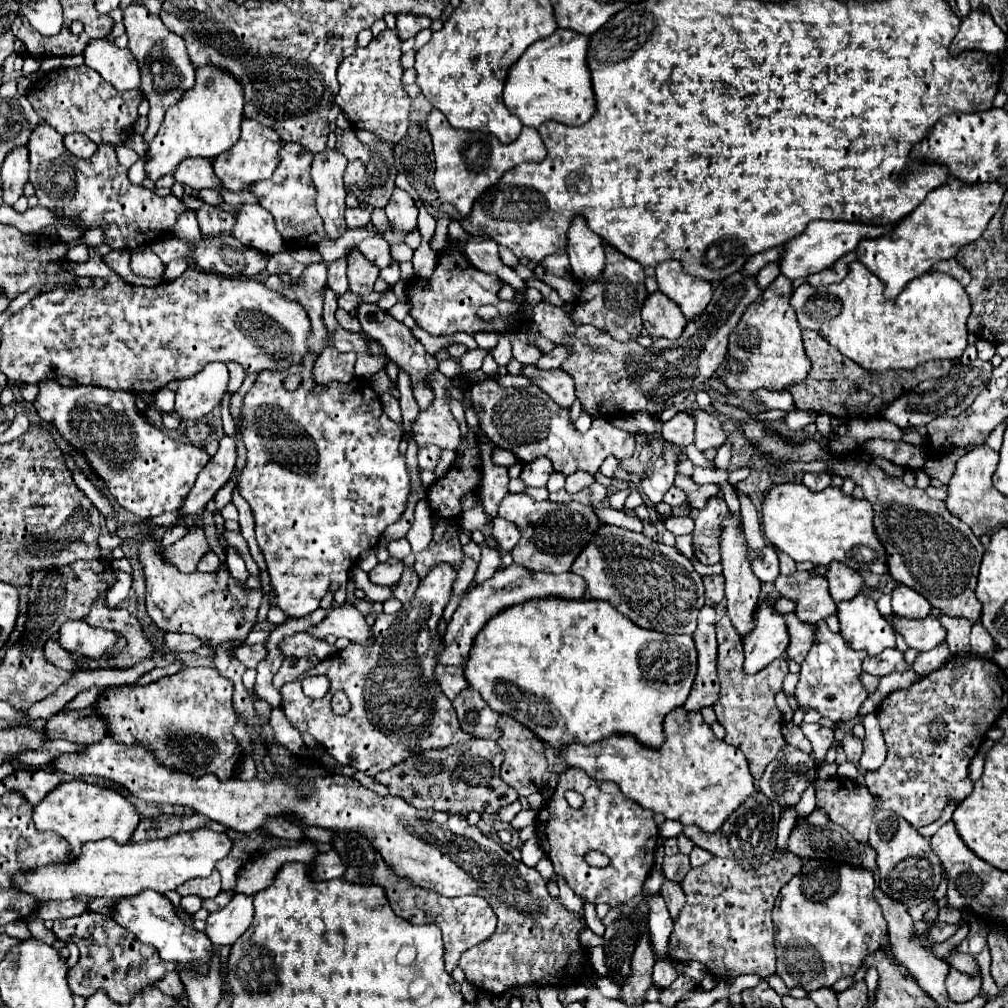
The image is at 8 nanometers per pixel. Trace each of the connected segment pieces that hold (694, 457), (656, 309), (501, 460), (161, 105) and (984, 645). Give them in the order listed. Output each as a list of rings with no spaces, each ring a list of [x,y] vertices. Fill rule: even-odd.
[[[689,445],[684,449],[688,459],[690,459],[694,465],[715,469],[714,463],[706,459],[703,452],[699,451],[695,445]]]
[[[661,291],[649,295],[641,309],[641,317],[649,337],[663,337],[671,341],[681,337],[687,325],[687,319],[683,317],[681,309],[677,309],[677,305],[669,301]]]
[[[496,447],[492,453],[492,461],[495,464],[503,465],[505,467],[510,467],[514,463],[521,463],[513,452],[498,447]]]
[[[131,3],[125,11],[123,11],[123,23],[127,27],[127,37],[129,37],[129,49],[133,51],[139,69],[141,69],[141,93],[143,97],[149,101],[149,127],[145,131],[145,141],[151,141],[159,129],[159,123],[163,121],[165,111],[175,105],[177,101],[181,101],[183,93],[189,91],[195,85],[195,67],[189,61],[187,49],[185,49],[185,39],[181,39],[179,35],[171,33],[159,15],[149,13],[143,5],[139,3]]]
[[[975,623],[971,629],[971,653],[981,659],[991,659],[995,649],[997,649],[997,645],[995,645],[993,637],[985,631],[985,627],[981,623]]]

